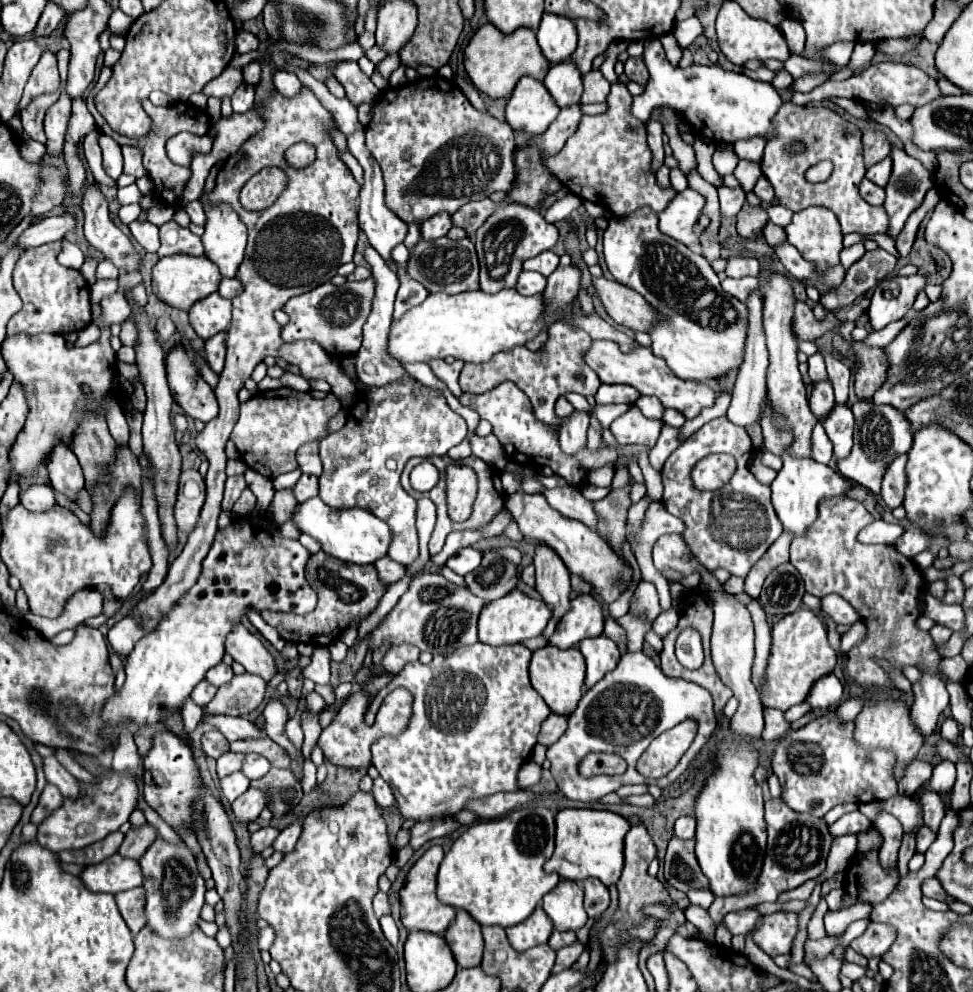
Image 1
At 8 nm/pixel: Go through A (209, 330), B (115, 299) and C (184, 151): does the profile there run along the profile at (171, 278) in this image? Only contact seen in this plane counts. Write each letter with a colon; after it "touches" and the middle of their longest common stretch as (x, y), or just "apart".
A: touches (201, 299)
B: apart
C: apart

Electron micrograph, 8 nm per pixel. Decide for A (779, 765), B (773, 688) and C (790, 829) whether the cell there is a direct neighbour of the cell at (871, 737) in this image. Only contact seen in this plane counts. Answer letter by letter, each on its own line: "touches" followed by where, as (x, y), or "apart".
A: touches (876, 748)
B: apart
C: apart

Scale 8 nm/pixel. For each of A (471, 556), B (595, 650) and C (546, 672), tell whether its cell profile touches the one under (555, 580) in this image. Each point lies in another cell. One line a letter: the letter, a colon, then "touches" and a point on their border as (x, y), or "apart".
A: apart
B: apart
C: apart

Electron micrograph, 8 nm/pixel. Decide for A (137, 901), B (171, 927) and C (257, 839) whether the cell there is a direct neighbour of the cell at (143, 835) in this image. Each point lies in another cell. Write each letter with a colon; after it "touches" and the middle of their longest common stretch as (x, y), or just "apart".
A: apart
B: touches (148, 847)
C: apart

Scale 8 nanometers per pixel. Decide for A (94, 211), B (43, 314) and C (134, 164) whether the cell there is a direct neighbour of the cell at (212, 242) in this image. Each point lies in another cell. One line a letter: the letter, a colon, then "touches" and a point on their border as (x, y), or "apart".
A: apart
B: apart
C: apart

